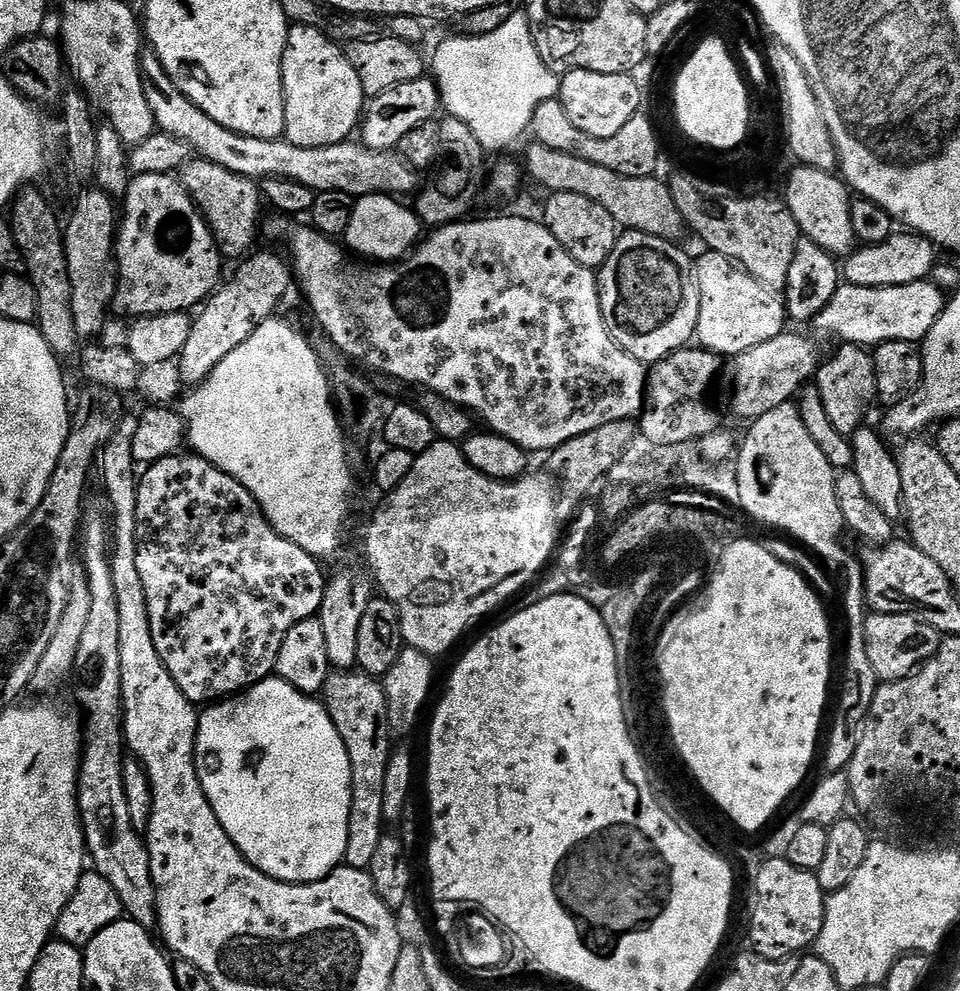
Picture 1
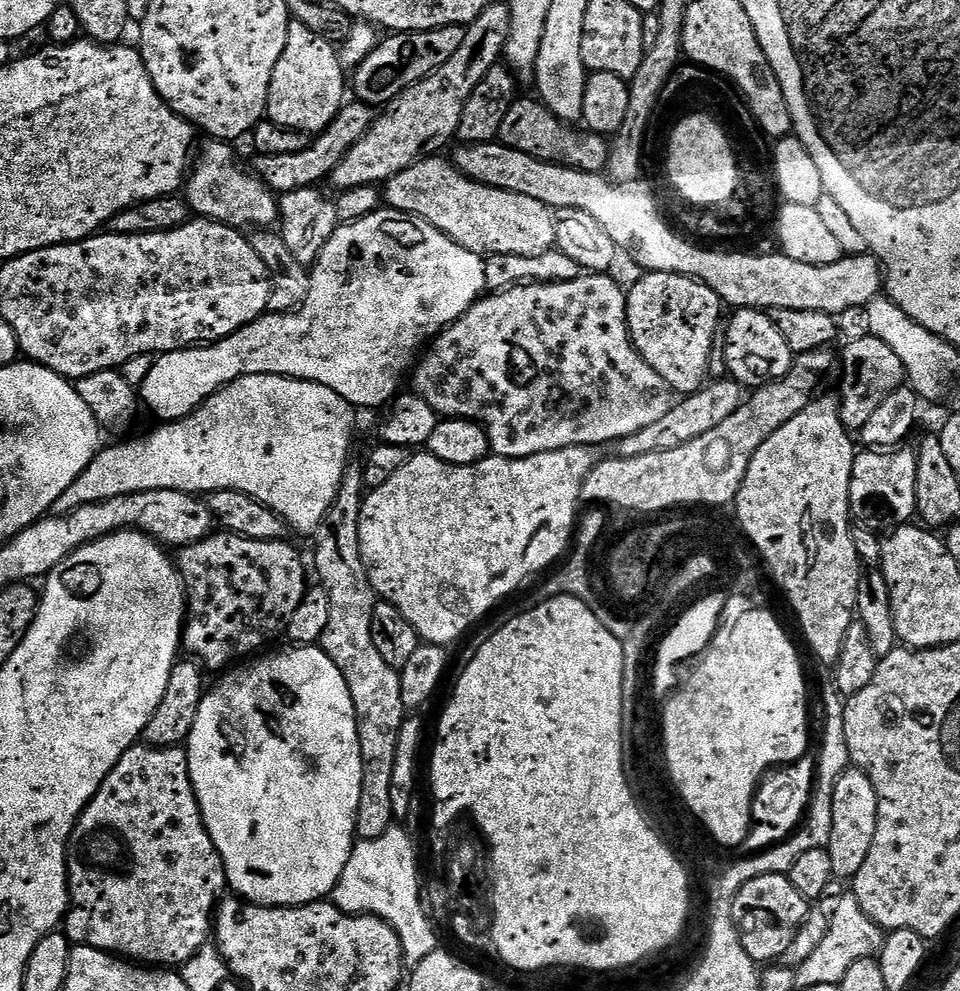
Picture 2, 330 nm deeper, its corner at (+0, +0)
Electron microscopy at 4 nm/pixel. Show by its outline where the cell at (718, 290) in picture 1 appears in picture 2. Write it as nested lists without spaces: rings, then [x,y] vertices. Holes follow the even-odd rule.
[[[738,308],[728,318],[729,330],[722,344],[724,364],[728,367],[727,375],[737,385],[749,384],[755,390],[768,384],[771,380],[782,379],[792,369],[794,353],[786,346],[786,338],[778,334],[778,326],[774,326],[771,315],[759,308]]]

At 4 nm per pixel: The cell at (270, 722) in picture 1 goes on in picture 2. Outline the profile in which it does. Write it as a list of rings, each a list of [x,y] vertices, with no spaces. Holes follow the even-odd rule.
[[[289,647],[285,652],[276,652],[273,656],[261,655],[256,658],[261,660],[253,659],[248,672],[243,672],[240,666],[233,667],[231,671],[224,674],[229,676],[222,677],[220,684],[214,685],[213,688],[211,685],[205,691],[202,702],[198,706],[198,718],[194,718],[194,730],[186,741],[188,769],[198,798],[200,813],[206,830],[222,858],[224,871],[228,873],[231,891],[236,891],[233,893],[237,897],[247,900],[250,904],[264,904],[268,908],[293,908],[299,904],[313,904],[316,900],[331,897],[336,889],[338,878],[342,878],[342,870],[346,870],[346,862],[357,839],[358,798],[362,798],[362,750],[358,742],[354,702],[350,698],[346,678],[342,678],[338,666],[330,662],[323,648]]]

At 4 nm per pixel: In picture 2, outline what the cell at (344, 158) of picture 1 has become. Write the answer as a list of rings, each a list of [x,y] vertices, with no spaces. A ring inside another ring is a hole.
[[[440,154],[426,156],[402,170],[402,174],[390,178],[386,185],[387,207],[423,216],[455,244],[481,258],[534,256],[554,248],[553,209],[538,202],[538,198],[526,198],[526,194],[479,184],[469,176],[463,176],[451,159],[443,160],[442,157]]]

